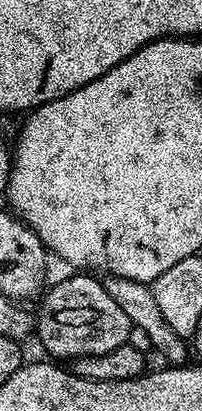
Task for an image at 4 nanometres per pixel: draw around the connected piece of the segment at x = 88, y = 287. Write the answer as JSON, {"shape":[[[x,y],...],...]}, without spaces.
{"shape":[[[94,275],[74,276],[78,277],[66,277],[55,285],[53,282],[41,298],[42,310],[36,313],[36,338],[51,353],[47,354],[54,359],[95,357],[127,344],[131,328],[128,315],[108,295],[101,280]]]}

